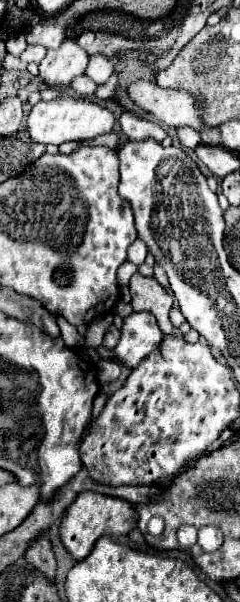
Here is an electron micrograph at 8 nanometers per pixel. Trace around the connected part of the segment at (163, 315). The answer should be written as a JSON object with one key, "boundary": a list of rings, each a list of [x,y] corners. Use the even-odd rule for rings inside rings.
{"boundary":[[[135,273],[129,281],[131,307],[133,311],[149,311],[157,317],[157,323],[165,335],[173,335],[175,327],[171,325],[169,313],[173,307],[171,295],[155,281],[155,277],[143,277]]]}

